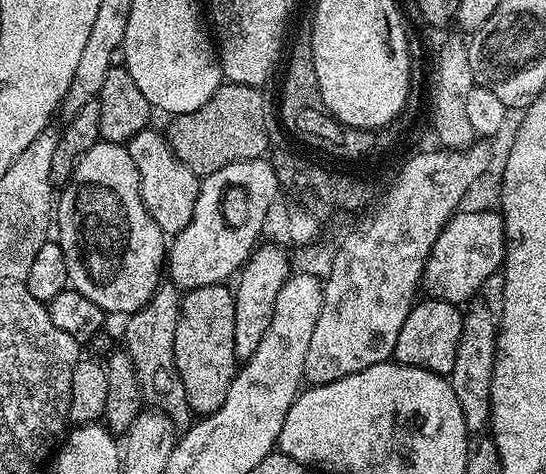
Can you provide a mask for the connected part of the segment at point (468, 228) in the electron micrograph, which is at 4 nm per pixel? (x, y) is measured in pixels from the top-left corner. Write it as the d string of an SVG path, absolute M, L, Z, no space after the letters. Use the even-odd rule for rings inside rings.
M458 209L439 232L435 262L437 258L437 274L443 285L465 282L466 292L477 294L484 288L485 281L505 265L505 220L496 209L465 209Z

